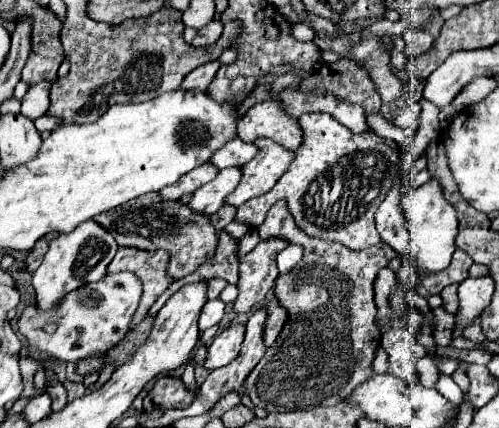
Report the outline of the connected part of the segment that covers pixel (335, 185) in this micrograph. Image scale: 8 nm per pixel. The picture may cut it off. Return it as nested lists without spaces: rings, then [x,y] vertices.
[[[303,113],[299,123],[303,125],[305,137],[289,171],[271,191],[243,203],[237,209],[237,219],[259,227],[269,207],[277,199],[287,199],[295,223],[309,237],[339,241],[357,251],[379,243],[375,211],[401,173],[399,145],[379,137],[371,127],[359,135],[351,135],[351,131],[329,113]]]

